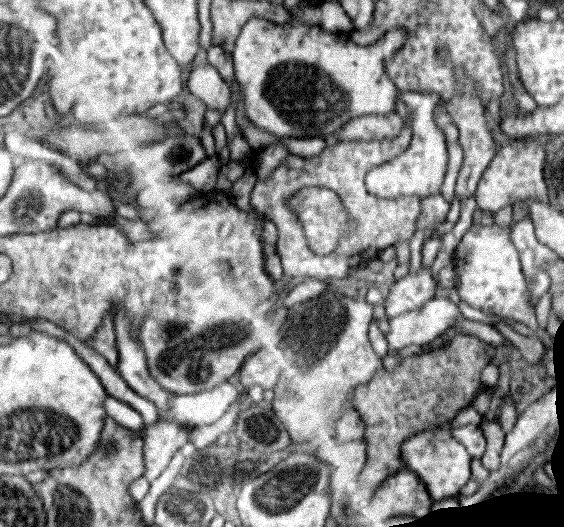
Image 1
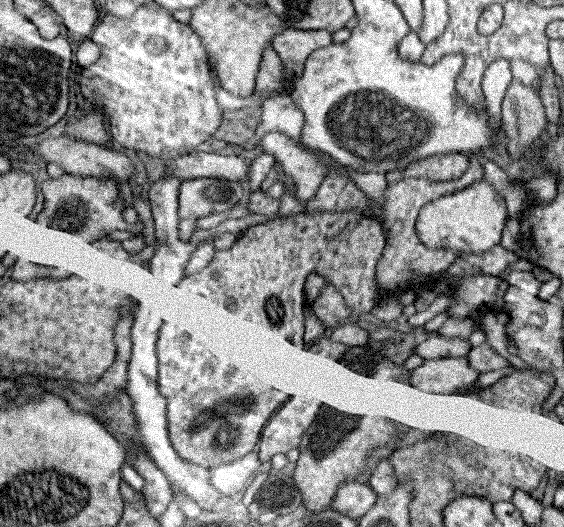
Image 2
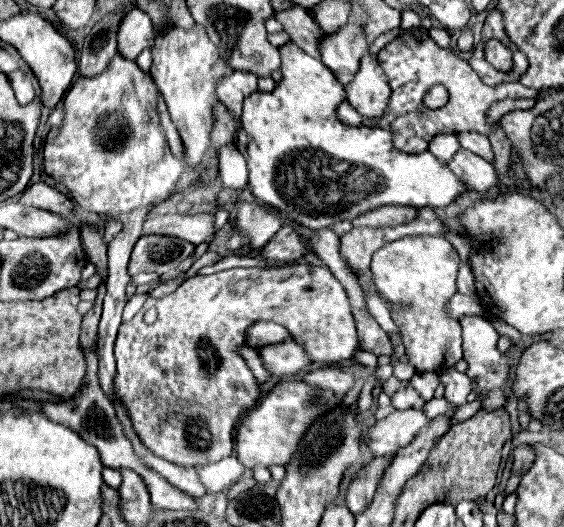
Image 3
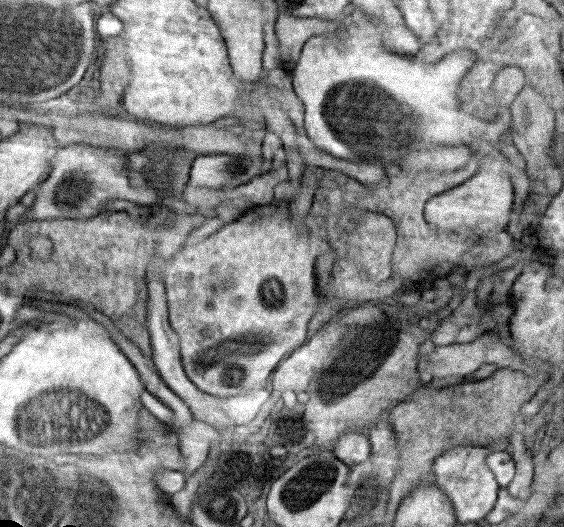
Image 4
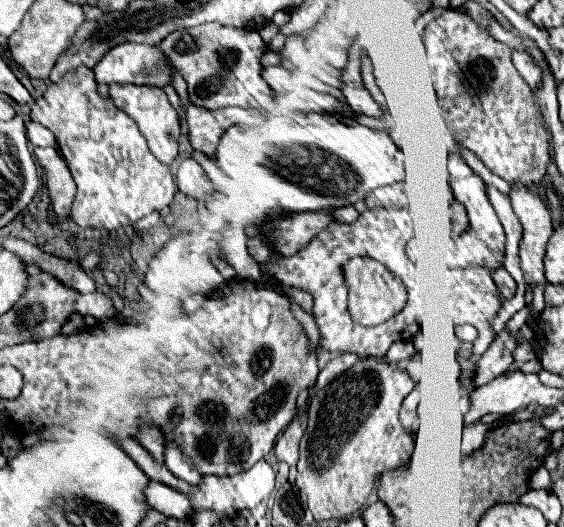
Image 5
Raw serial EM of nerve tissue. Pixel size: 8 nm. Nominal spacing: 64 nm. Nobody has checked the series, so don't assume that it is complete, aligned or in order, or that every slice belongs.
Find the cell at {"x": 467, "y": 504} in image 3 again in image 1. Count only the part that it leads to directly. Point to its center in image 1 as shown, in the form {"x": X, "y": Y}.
{"x": 473, "y": 438}

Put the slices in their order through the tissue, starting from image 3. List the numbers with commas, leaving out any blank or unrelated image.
3, 2, 4, 1, 5

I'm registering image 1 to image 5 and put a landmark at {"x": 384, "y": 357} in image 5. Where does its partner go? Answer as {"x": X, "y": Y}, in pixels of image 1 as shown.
{"x": 346, "y": 282}

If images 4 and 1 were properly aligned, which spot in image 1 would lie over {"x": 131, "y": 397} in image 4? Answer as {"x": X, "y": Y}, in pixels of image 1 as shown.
{"x": 98, "y": 407}

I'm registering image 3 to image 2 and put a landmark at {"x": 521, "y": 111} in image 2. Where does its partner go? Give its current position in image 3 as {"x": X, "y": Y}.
{"x": 473, "y": 175}

